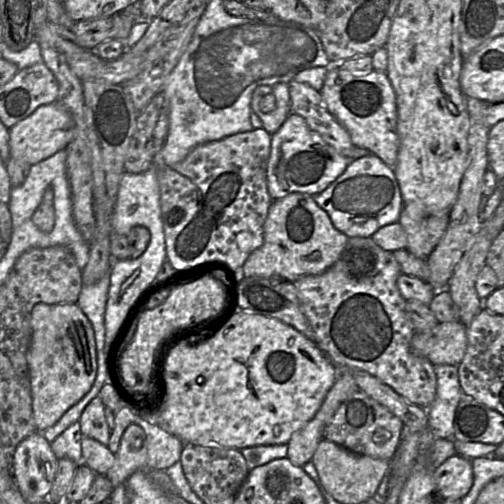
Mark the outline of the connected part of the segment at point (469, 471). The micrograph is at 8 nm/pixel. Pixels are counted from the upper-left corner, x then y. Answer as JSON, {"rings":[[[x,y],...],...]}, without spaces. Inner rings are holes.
{"rings":[[[454,454],[434,470],[436,492],[440,499],[461,499],[473,485],[473,468],[467,457]]]}

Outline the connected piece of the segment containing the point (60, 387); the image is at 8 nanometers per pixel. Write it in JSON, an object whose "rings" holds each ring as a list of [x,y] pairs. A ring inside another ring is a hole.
{"rings":[[[76,303],[37,304],[31,313],[32,337],[27,351],[33,420],[37,432],[53,426],[91,389],[97,373],[93,327]]]}

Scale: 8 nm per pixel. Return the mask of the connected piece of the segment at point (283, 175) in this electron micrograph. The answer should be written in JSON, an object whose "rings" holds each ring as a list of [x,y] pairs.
{"rings":[[[290,114],[271,137],[267,164],[268,193],[272,200],[281,199],[291,193],[315,195],[335,181],[345,171],[350,161],[311,130],[304,118]]]}

